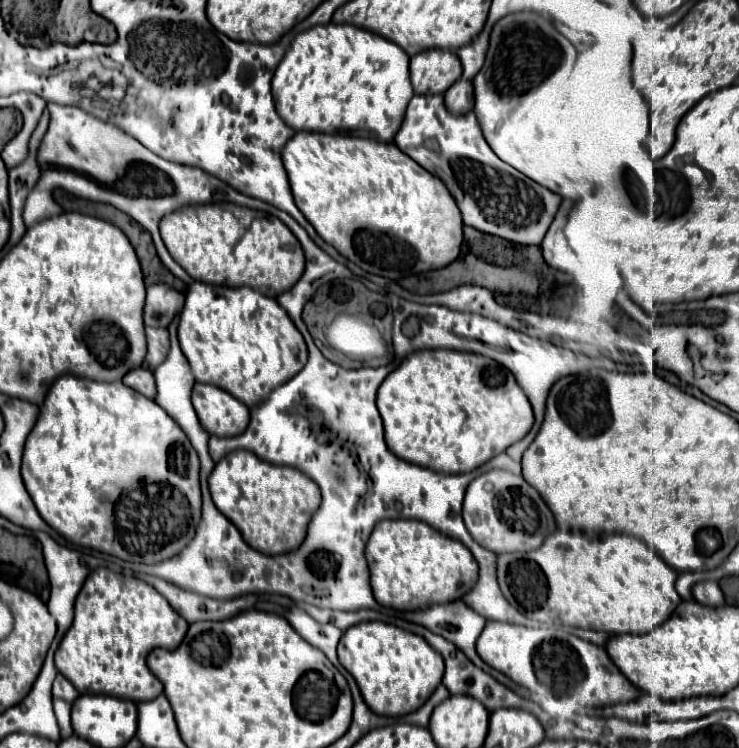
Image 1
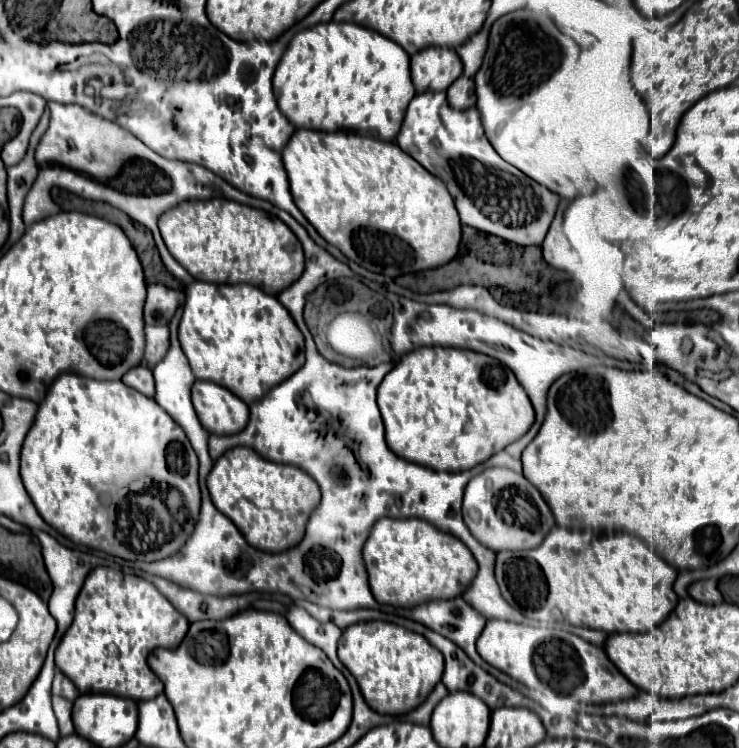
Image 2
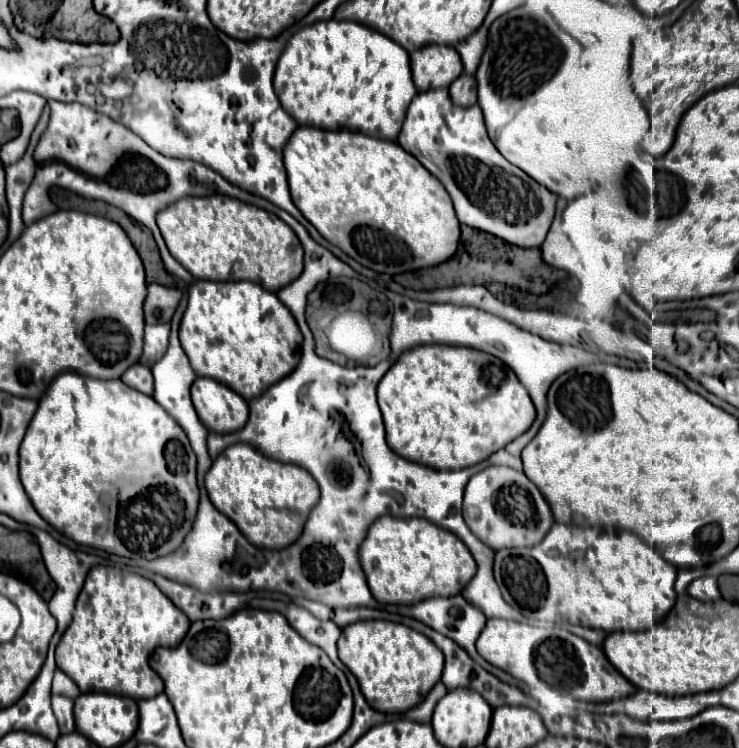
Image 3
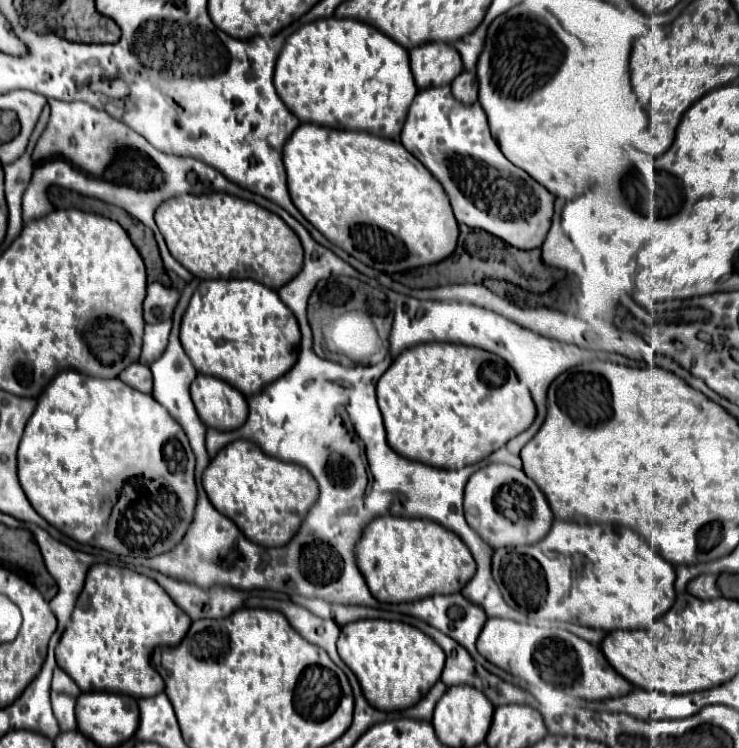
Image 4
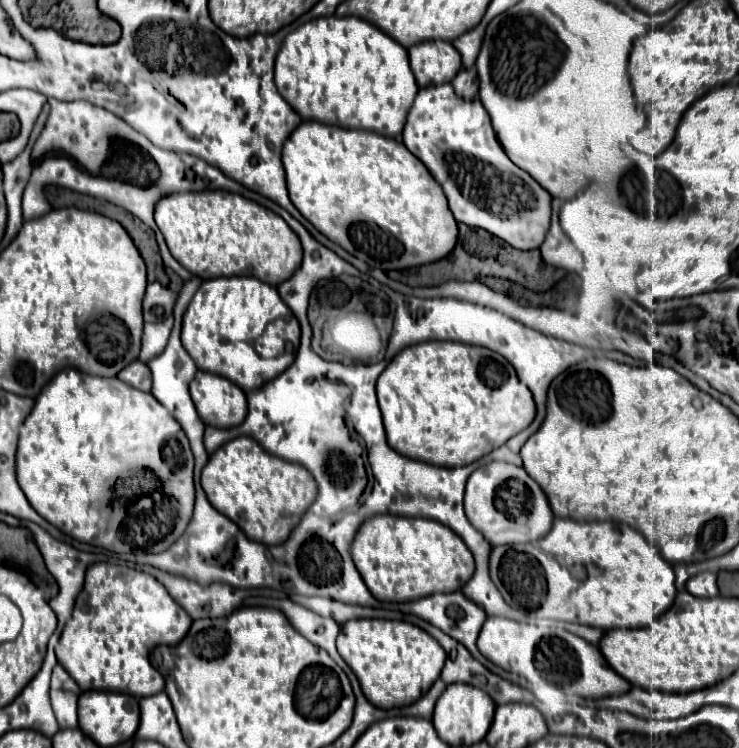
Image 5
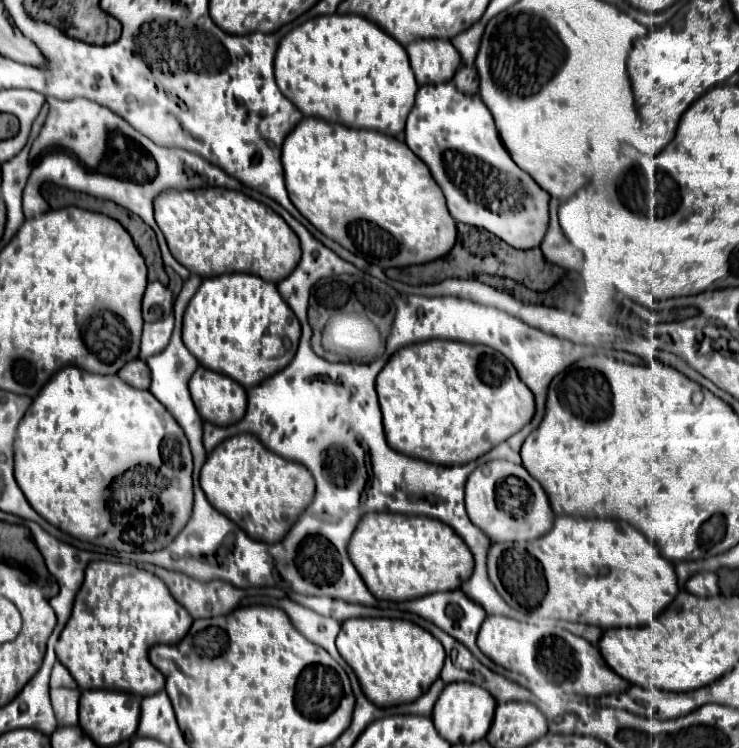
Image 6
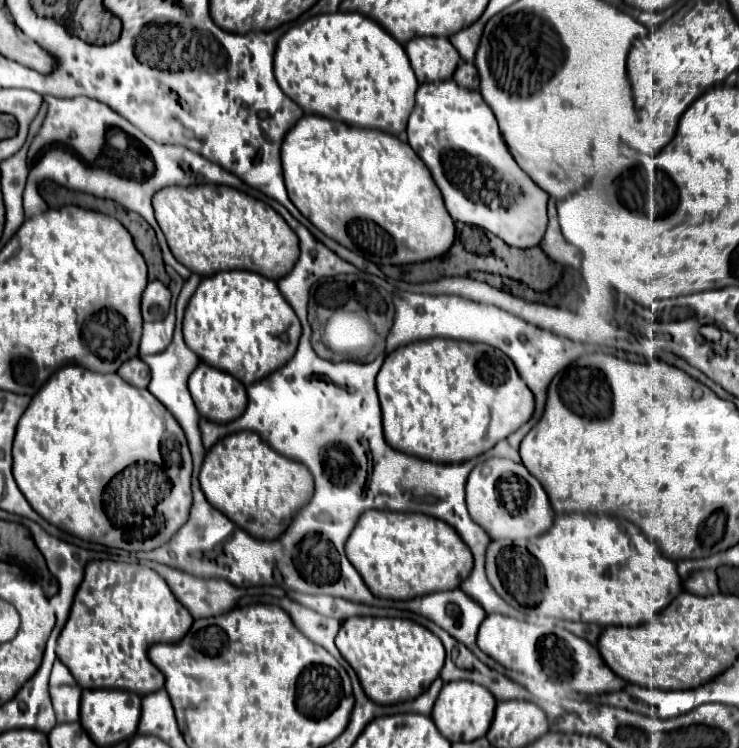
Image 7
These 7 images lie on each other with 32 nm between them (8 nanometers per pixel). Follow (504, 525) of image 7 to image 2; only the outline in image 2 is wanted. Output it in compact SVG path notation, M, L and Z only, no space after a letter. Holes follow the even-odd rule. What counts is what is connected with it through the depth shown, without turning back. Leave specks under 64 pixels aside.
M488 468L470 480L464 492L462 516L472 536L476 536L480 544L492 548L492 552L536 548L542 544L550 528L556 526L554 516L540 492L522 474L508 468Z

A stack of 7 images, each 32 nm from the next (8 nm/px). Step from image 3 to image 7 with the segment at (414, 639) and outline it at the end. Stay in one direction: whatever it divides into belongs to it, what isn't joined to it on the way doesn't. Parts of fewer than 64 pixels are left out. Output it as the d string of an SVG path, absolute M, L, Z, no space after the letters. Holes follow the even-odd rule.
M348 618L342 622L336 646L342 658L354 668L368 698L382 706L418 698L440 676L446 658L444 646L432 632L404 618Z

